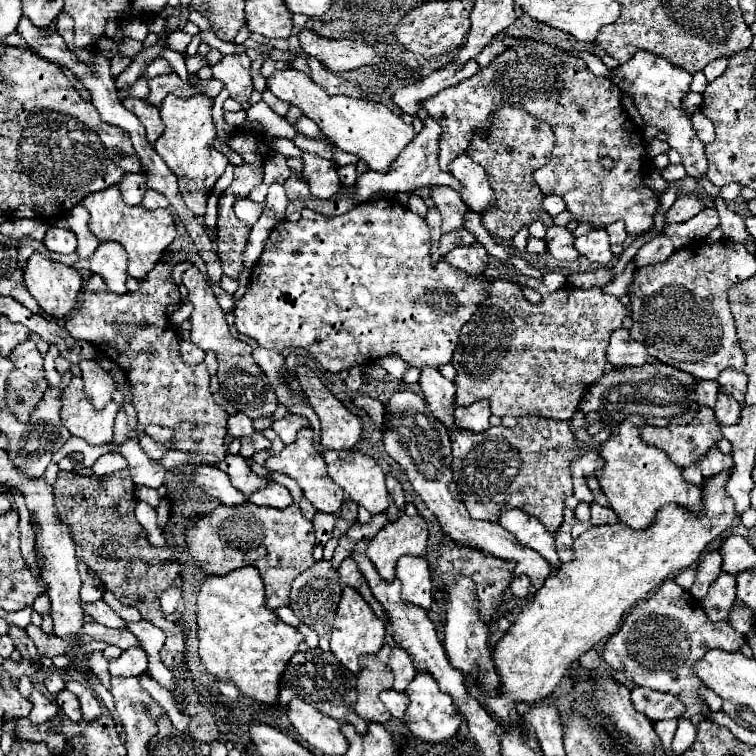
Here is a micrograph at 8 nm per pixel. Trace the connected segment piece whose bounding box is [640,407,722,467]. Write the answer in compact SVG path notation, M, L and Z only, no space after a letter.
M700 407L690 423L686 423L686 425L670 423L666 427L650 427L650 425L644 425L640 429L640 437L642 437L644 443L654 445L654 447L660 447L678 467L688 467L688 465L700 461L710 449L716 447L718 439L722 439L722 431L720 431L720 425L718 425L712 409L710 407Z

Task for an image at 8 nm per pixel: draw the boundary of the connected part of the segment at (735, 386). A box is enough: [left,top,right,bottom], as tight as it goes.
[718,369,746,403]

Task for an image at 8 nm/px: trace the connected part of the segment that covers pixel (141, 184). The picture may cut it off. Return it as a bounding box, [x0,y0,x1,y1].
[120,173,148,205]

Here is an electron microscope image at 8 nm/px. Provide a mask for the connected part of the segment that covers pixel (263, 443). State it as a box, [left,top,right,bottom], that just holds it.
[240,433,270,457]

